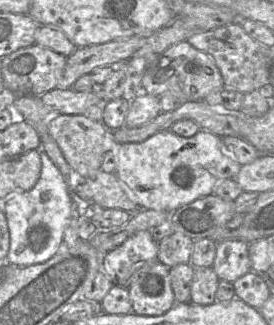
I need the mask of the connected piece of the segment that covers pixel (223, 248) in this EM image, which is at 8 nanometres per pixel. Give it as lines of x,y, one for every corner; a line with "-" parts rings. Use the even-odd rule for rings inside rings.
228,239
217,243
212,269
220,280
235,282
251,271
249,243
241,239

